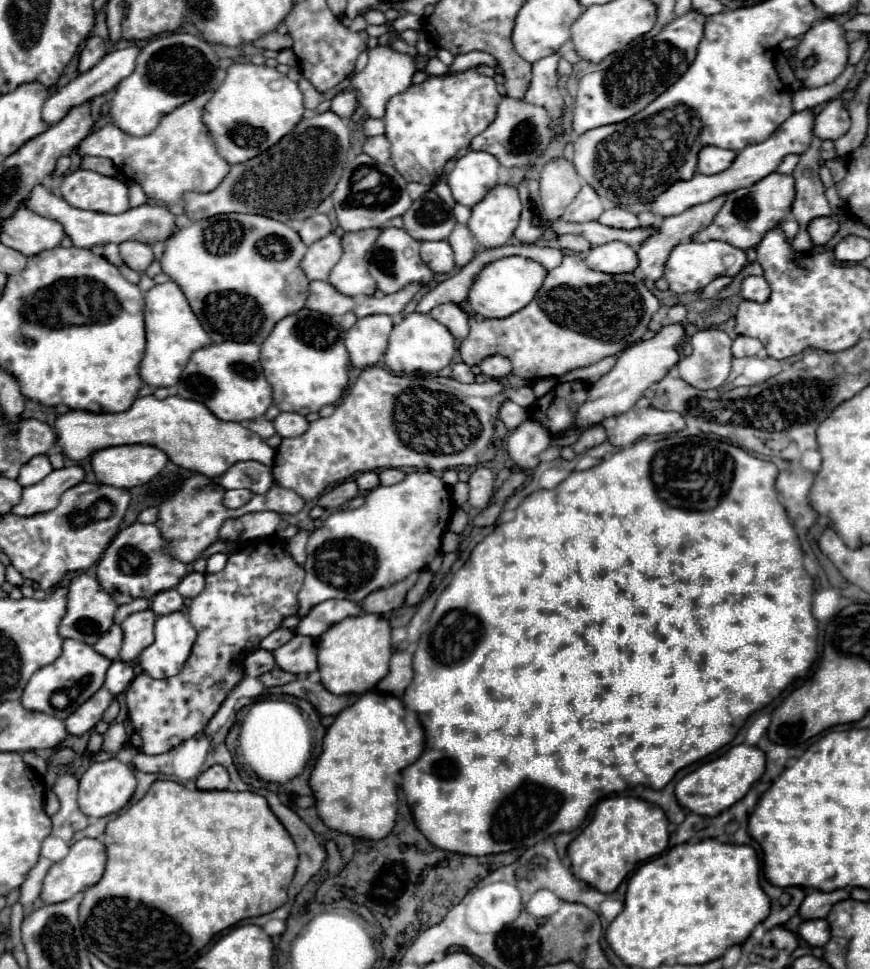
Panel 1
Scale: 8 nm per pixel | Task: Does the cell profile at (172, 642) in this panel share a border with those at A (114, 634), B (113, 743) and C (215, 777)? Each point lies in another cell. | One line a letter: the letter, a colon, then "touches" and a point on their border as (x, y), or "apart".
A: apart
B: apart
C: apart

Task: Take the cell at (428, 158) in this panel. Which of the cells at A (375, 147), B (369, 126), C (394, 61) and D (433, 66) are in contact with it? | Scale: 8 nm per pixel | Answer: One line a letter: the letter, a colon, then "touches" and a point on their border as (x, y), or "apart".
A: touches (390, 147)
B: touches (384, 126)
C: touches (392, 97)
D: touches (440, 75)

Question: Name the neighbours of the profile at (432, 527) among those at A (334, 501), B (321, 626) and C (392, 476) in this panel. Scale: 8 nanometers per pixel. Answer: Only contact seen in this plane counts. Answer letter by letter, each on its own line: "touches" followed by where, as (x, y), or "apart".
A: touches (336, 509)
B: touches (330, 599)
C: touches (394, 483)

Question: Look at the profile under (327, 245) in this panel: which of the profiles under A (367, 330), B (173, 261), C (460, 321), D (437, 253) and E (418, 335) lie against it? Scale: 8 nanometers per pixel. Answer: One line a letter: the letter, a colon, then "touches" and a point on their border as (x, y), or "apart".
A: apart
B: touches (301, 268)
C: apart
D: apart
E: apart

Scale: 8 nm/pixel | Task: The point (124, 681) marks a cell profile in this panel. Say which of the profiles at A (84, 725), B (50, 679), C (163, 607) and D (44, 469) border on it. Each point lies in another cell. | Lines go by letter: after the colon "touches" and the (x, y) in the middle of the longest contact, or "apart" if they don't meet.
A: touches (108, 691)
B: touches (105, 672)
C: apart
D: apart

